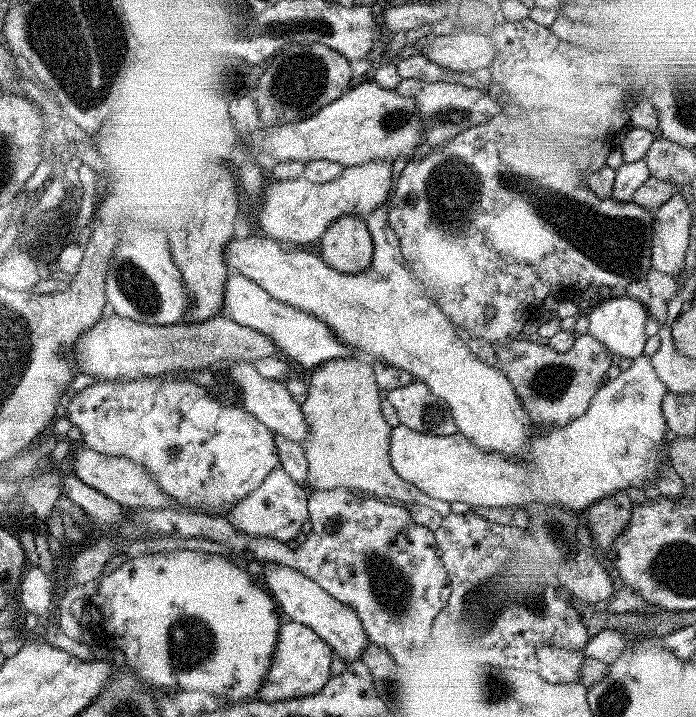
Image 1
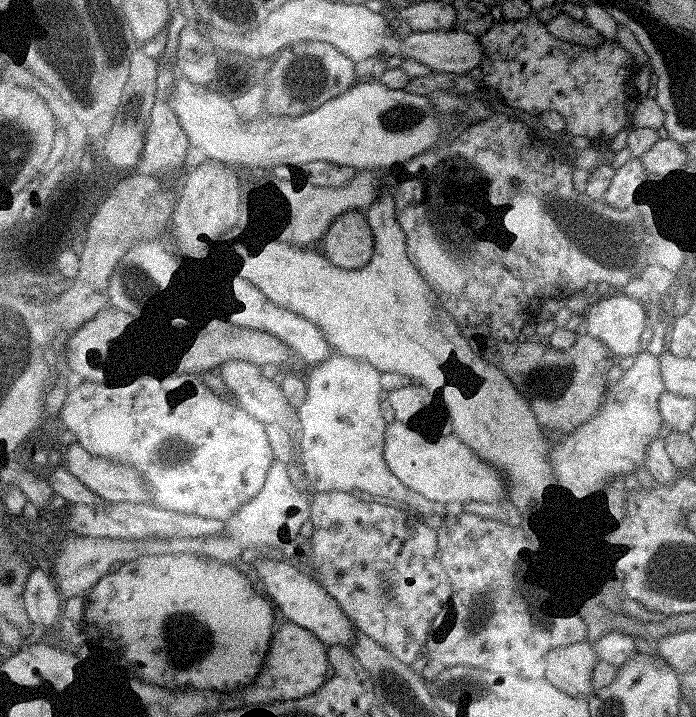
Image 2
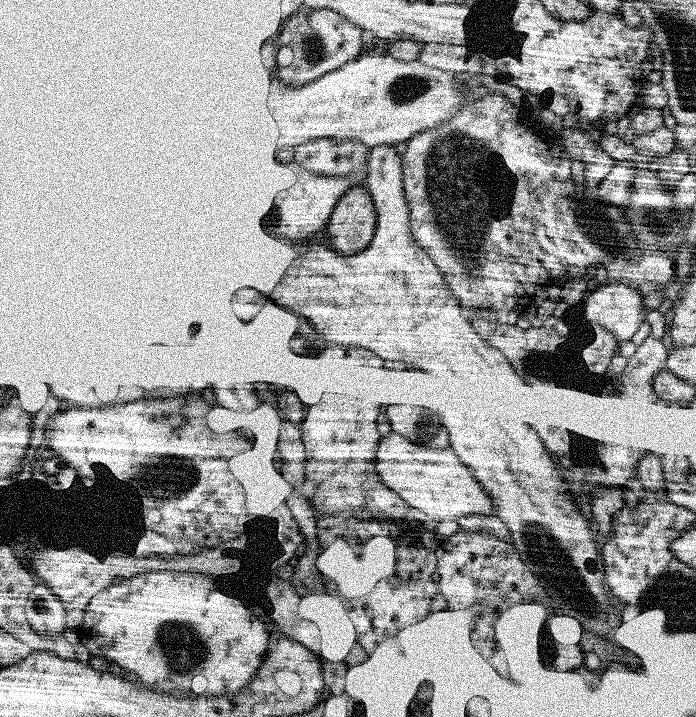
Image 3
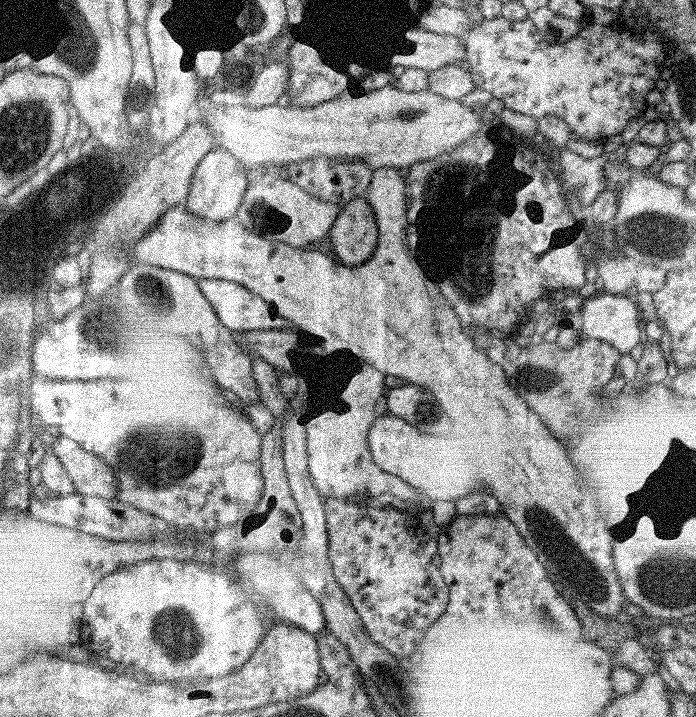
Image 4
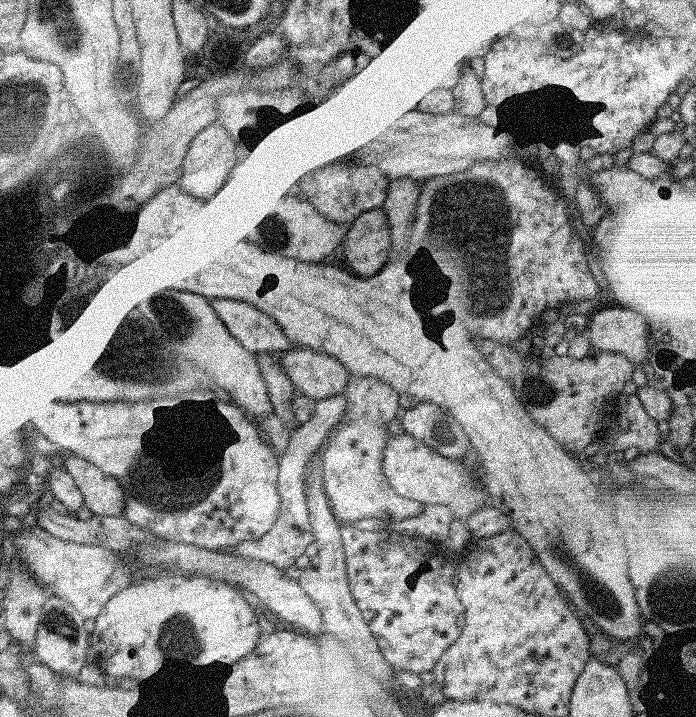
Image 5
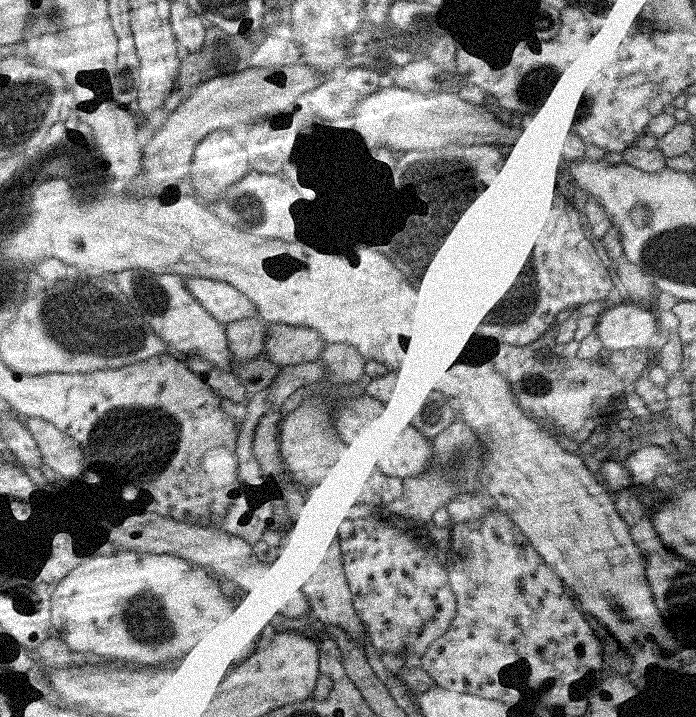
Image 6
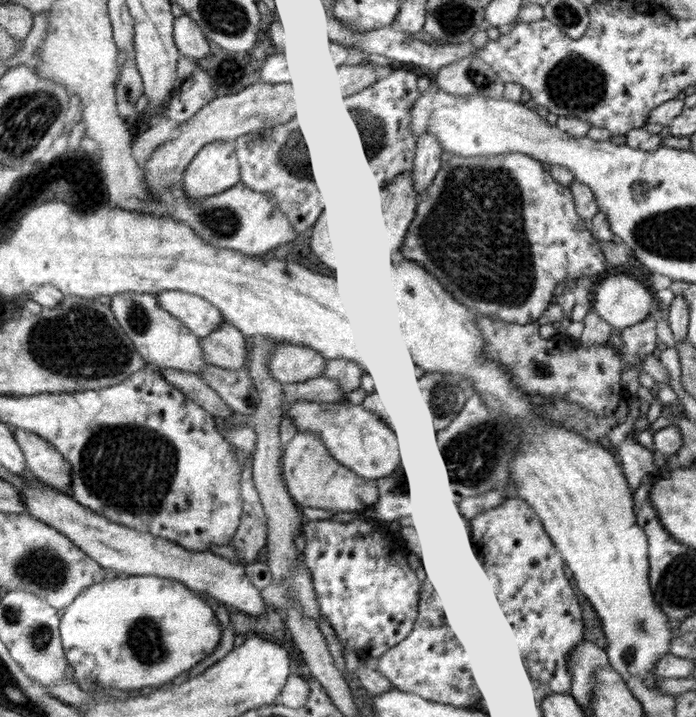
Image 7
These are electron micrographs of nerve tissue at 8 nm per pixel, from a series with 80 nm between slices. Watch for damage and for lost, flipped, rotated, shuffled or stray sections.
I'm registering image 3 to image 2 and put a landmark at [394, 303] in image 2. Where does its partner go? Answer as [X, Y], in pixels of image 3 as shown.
[395, 288]

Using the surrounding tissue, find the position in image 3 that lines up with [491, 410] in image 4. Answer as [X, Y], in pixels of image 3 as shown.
[490, 425]

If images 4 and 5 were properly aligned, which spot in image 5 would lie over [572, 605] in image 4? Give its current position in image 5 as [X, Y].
[584, 620]

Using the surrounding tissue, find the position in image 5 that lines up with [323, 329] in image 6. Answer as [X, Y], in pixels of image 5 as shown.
[352, 357]

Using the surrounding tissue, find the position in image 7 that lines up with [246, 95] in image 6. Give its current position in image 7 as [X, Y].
[244, 113]

